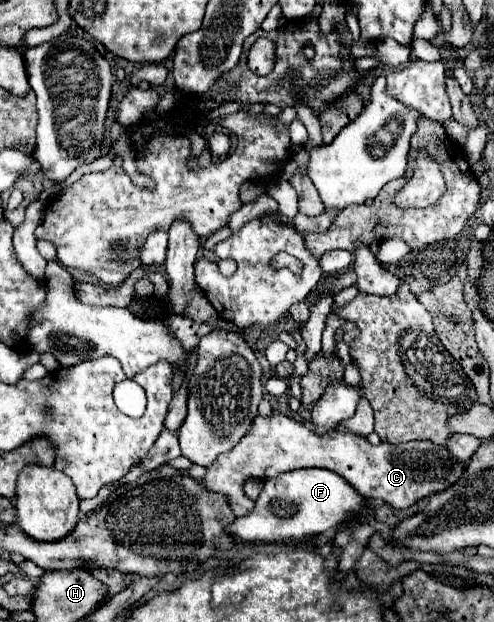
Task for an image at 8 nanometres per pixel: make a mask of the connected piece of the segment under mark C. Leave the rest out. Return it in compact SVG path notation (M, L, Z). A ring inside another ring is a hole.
M272 410L266 418L258 414L250 434L246 434L230 454L218 456L206 468L206 476L202 480L208 490L226 496L228 506L236 516L244 516L254 508L252 500L244 494L246 480L264 480L296 468L326 468L346 478L346 482L368 500L380 498L394 508L408 508L416 500L452 486L464 472L464 462L454 462L444 446L436 446L426 440L396 446L382 442L372 446L366 438L352 432L328 430L320 436L302 422Z

